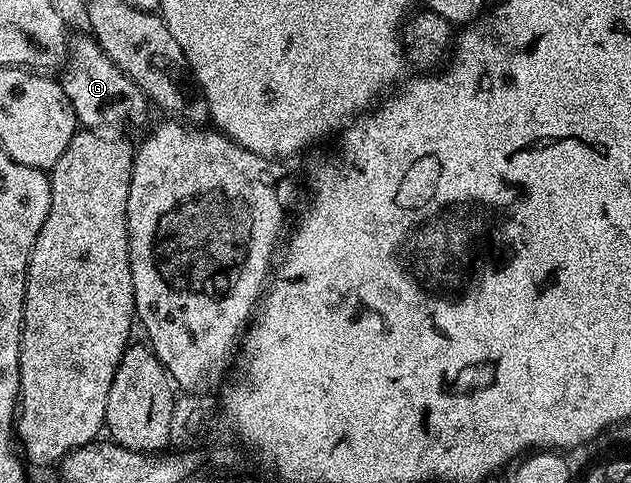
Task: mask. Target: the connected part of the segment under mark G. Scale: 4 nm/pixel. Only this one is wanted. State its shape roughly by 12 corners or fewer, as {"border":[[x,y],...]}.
{"border":[[84,34],[61,83],[87,130],[139,128],[149,101]]}

